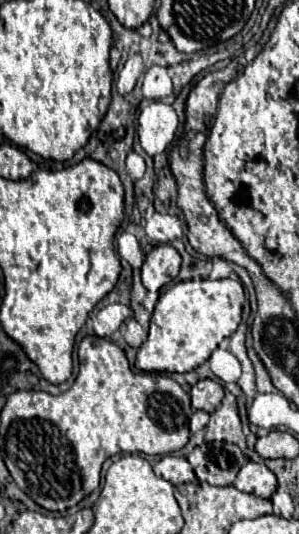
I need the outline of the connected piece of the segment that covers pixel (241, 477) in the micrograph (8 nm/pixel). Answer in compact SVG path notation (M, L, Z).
M249 461L247 465L241 467L237 479L233 481L233 487L237 487L239 491L245 491L245 493L263 497L263 499L271 499L271 495L277 491L277 479L267 469L265 463Z

